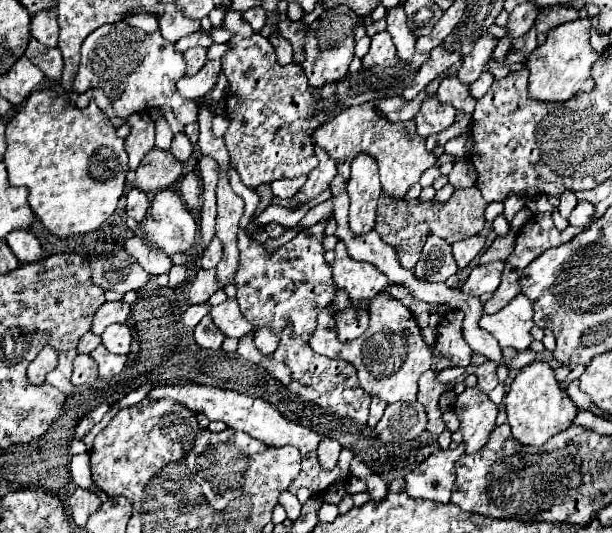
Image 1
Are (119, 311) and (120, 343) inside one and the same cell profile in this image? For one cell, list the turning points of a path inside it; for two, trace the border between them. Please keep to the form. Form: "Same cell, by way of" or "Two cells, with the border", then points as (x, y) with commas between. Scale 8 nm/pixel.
Two cells, with the border (101, 336), (101, 334), (104, 332), (104, 329), (107, 329), (110, 325), (125, 324)

